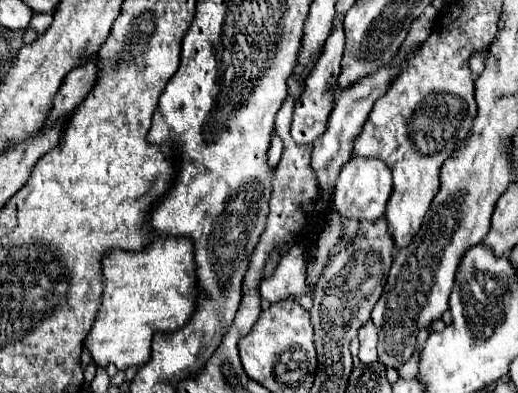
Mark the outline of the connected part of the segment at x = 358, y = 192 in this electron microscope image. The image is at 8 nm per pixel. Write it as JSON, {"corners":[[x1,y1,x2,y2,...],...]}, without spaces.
{"corners":[[351,157,335,185,335,195,333,195,333,205,337,213,345,219,357,219,357,221,373,221,385,213,387,201,393,191,393,179,389,167,381,159,367,159,367,157]]}

